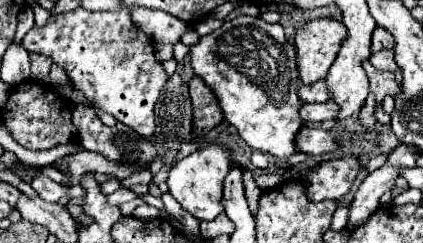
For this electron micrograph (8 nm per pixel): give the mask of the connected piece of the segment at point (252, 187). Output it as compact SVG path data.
M246 169L242 174L243 183L246 185L246 199L248 199L248 205L250 205L250 211L254 213L258 209L258 195L262 195L262 189L254 183L252 179L252 173Z

